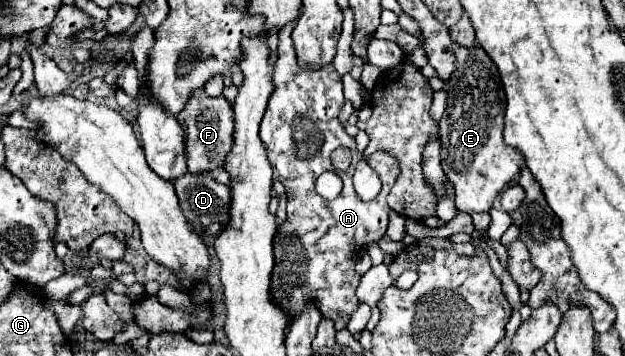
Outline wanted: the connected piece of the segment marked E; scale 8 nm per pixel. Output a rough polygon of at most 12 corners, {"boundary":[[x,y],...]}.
{"boundary":[[454,47],[438,123],[456,209],[488,213],[518,177],[484,49]]}

